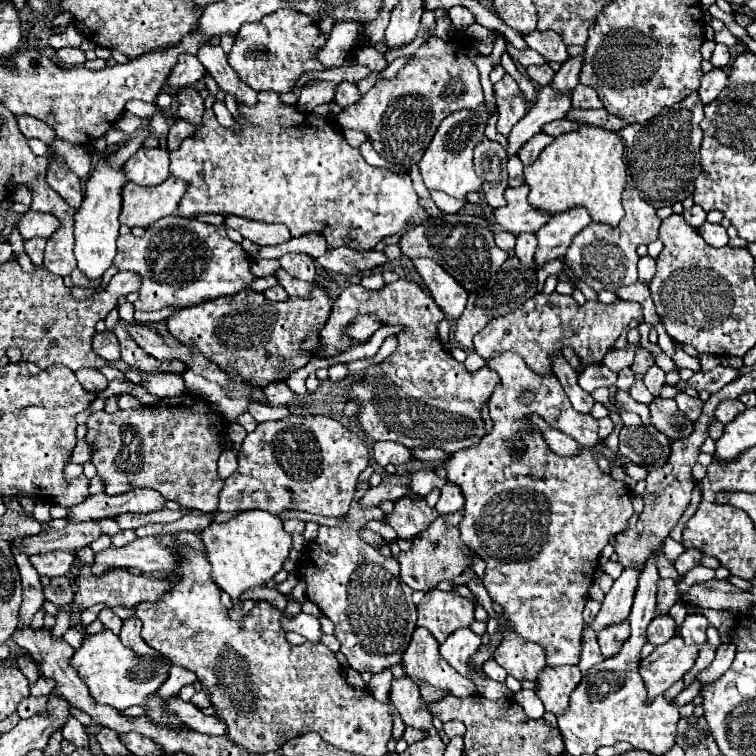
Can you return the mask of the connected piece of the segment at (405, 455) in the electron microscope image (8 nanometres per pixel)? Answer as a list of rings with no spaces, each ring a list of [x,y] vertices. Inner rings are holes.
[[[374,443],[374,459],[376,463],[385,467],[388,463],[399,466],[400,463],[410,463],[414,457],[410,455],[408,447],[402,447],[398,443]]]

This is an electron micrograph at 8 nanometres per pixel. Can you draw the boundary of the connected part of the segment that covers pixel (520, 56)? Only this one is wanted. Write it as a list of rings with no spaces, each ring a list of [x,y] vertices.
[[[508,47],[508,53],[514,53],[514,61],[520,61],[520,65],[528,67],[528,65],[542,65],[546,63],[546,59],[536,53],[534,49],[524,49],[524,51],[518,51],[516,47]]]

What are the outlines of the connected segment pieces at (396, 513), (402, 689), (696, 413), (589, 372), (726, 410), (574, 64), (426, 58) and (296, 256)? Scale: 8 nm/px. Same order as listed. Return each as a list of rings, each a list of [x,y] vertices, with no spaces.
[[[402,497],[394,503],[394,511],[386,515],[386,525],[390,525],[400,539],[410,539],[422,533],[436,517],[438,511],[430,509],[426,501],[412,501],[410,497]]]
[[[408,679],[392,681],[392,701],[402,715],[402,721],[414,729],[432,729],[432,713],[424,709],[422,695],[418,687]]]
[[[678,393],[678,395],[676,395],[676,403],[678,403],[678,407],[680,407],[684,413],[688,413],[688,417],[690,417],[692,421],[696,421],[696,419],[702,415],[702,405],[704,405],[704,401],[698,399],[698,397],[690,397],[688,393]]]
[[[590,365],[580,373],[580,387],[588,393],[596,391],[598,387],[614,387],[616,383],[616,373],[612,373],[606,365]]]
[[[738,399],[736,401],[722,401],[716,409],[716,419],[726,425],[726,423],[730,423],[730,419],[738,417],[742,411],[746,411],[746,405],[742,401],[738,401]]]
[[[570,57],[566,63],[562,63],[560,71],[554,75],[550,87],[562,93],[570,93],[578,85],[578,73],[582,67],[582,57]]]
[[[432,35],[426,43],[428,49],[418,49],[412,61],[400,69],[394,79],[376,81],[358,103],[338,115],[342,129],[366,133],[380,157],[404,169],[420,161],[444,117],[460,109],[474,109],[484,101],[478,69],[466,55],[464,39],[454,37],[452,43],[452,39],[438,39]]]
[[[286,253],[280,257],[280,265],[282,269],[286,269],[290,275],[302,279],[302,281],[314,281],[316,275],[316,267],[314,267],[314,259],[310,255],[302,255],[302,253]]]

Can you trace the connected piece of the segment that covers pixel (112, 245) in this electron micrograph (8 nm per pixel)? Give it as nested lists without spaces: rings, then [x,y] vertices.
[[[102,157],[90,175],[86,183],[86,195],[82,201],[82,207],[74,215],[74,255],[78,259],[78,269],[90,279],[96,281],[104,275],[104,271],[112,265],[116,255],[116,239],[118,239],[118,215],[122,207],[122,185],[126,183],[126,177],[122,169],[114,171],[106,165],[106,159]]]

